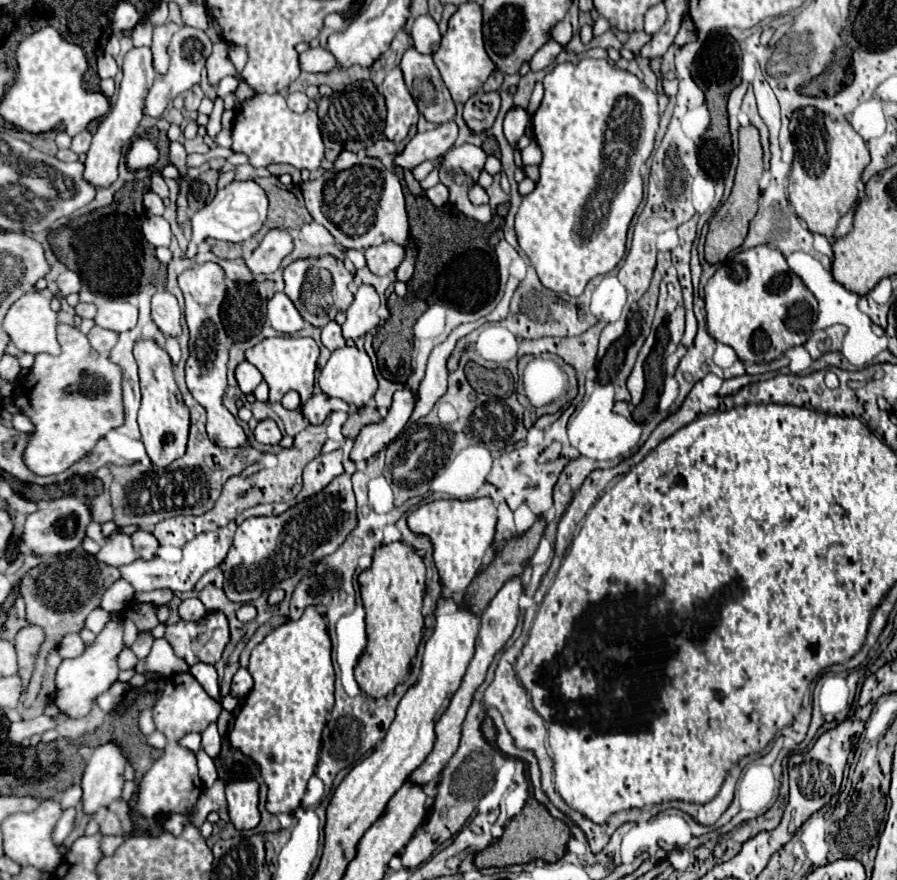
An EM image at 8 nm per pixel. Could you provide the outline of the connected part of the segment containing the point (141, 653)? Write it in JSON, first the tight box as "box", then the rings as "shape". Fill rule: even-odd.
{"box":[130,633,154,660],"shape":[[[138,633],[138,639],[136,639],[136,643],[130,649],[141,660],[150,653],[153,642],[154,637],[150,633]]]}

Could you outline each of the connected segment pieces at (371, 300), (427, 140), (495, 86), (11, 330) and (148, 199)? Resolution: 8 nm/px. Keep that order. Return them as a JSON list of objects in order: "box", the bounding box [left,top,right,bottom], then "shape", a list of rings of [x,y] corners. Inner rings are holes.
[{"box":[342,285,380,339],"shape":[[[362,285],[358,289],[358,293],[354,295],[354,301],[350,305],[350,309],[346,311],[348,319],[342,325],[342,335],[344,339],[358,339],[362,335],[366,335],[368,331],[372,331],[378,325],[378,309],[380,299],[378,293],[374,291],[374,287],[370,285]]]},{"box":[394,121,458,169],"shape":[[[454,121],[438,125],[432,131],[416,133],[408,141],[408,145],[402,149],[402,153],[394,153],[394,167],[402,169],[414,169],[424,161],[432,161],[440,155],[444,155],[456,141],[458,137],[458,127]]]},{"box":[484,69,504,93],"shape":[[[496,69],[496,71],[486,79],[486,83],[484,83],[484,91],[486,91],[486,93],[490,93],[490,91],[498,91],[498,89],[502,87],[502,79],[504,79],[504,73]]]},{"box":[4,291,58,355],"shape":[[[38,291],[22,295],[4,317],[4,331],[24,353],[58,355],[56,341],[58,315],[50,309],[50,301]]]},{"box":[144,191,164,215],"shape":[[[146,191],[146,195],[144,195],[144,207],[146,207],[148,215],[162,215],[164,213],[162,199],[154,191]]]}]

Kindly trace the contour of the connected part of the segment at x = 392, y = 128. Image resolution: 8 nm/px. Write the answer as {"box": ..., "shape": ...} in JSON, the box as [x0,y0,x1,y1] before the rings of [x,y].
{"box":[380,67,418,143],"shape":[[[394,67],[382,87],[380,87],[380,93],[384,95],[386,99],[386,127],[384,127],[384,137],[388,141],[394,141],[394,143],[400,143],[406,139],[410,127],[414,123],[418,123],[418,107],[410,95],[410,91],[406,89],[404,85],[404,79],[402,79],[402,71],[400,67]]]}

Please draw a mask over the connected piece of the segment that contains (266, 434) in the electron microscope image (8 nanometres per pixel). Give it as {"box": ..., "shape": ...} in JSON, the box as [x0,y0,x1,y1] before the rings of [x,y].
{"box":[254,419,282,445],"shape":[[[266,419],[266,421],[258,423],[258,427],[254,429],[254,437],[264,445],[276,445],[276,443],[280,443],[282,433],[274,421]]]}

